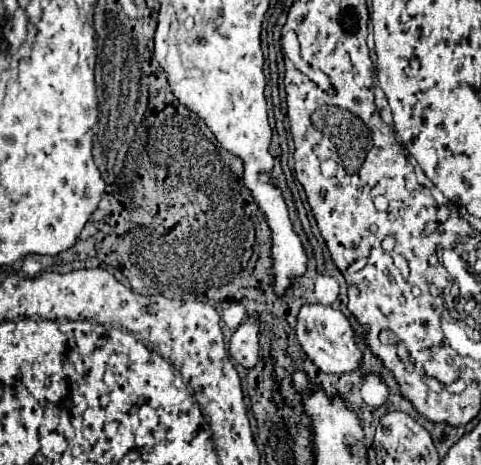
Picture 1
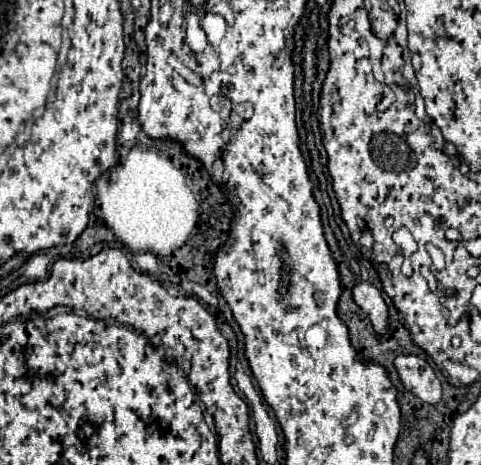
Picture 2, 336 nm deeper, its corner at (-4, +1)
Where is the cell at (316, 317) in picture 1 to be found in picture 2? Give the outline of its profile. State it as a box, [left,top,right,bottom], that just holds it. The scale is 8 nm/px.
[394,355,442,405]

